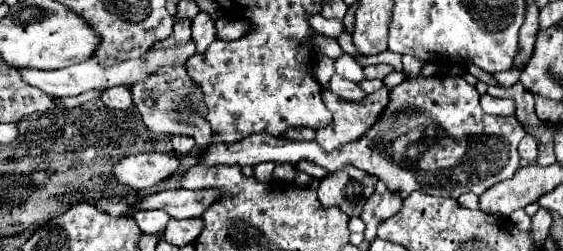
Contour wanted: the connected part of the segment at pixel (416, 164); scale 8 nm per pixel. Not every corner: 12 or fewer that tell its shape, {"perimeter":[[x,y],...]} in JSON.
{"perimeter":[[409,77],[333,151],[267,133],[201,163],[347,165],[407,197],[481,195],[519,169],[523,123],[461,77]]}

